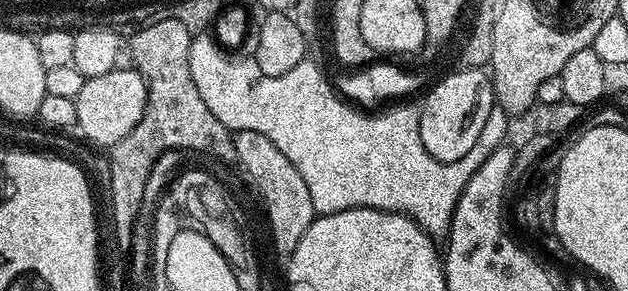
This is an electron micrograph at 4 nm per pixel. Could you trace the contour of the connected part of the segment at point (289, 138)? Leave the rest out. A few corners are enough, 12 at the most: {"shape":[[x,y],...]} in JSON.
{"shape":[[194,35],[191,78],[255,130],[314,213],[377,208],[448,233],[483,166],[423,146],[421,109],[370,114],[312,59],[268,76]]}

